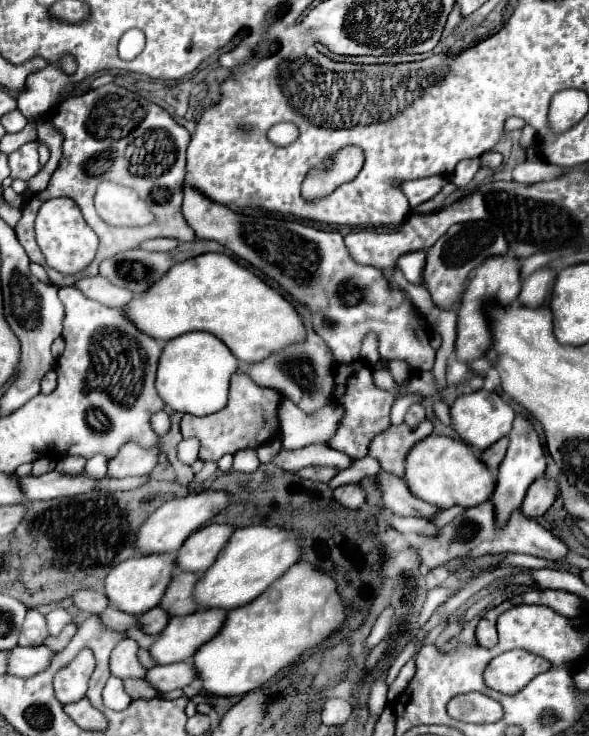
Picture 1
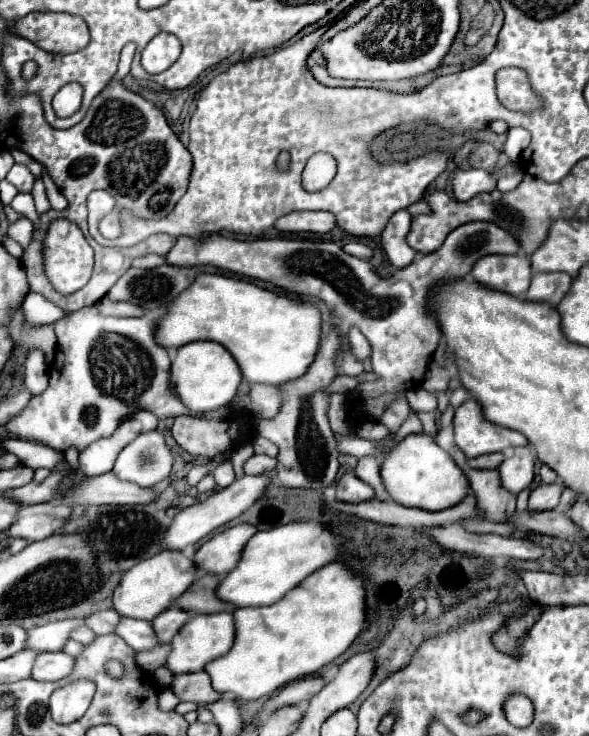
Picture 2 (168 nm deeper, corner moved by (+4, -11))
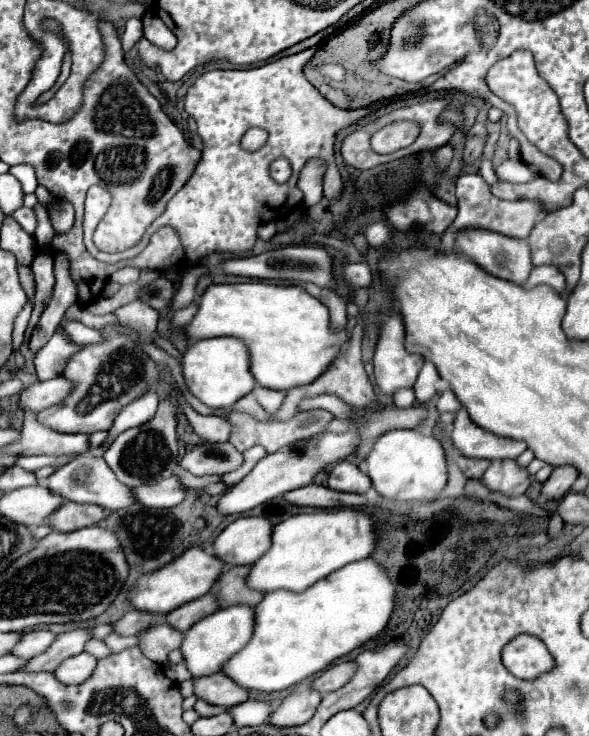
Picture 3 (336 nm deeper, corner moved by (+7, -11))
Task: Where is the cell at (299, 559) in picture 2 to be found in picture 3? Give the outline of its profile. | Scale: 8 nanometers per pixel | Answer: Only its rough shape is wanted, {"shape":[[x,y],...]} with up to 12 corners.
{"shape":[[358,510],[296,514],[250,566],[256,592],[302,592],[370,556]]}

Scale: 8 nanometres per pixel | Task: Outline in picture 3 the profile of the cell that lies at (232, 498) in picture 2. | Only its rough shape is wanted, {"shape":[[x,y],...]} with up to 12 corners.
{"shape":[[386,406],[364,420],[332,420],[304,450],[262,458],[218,500],[222,516],[302,488],[330,462],[424,410]]}

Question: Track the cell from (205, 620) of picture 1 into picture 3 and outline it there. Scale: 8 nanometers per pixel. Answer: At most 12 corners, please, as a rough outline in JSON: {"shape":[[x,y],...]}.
{"shape":[[254,608],[202,618],[180,646],[194,678],[216,674],[246,646]]}

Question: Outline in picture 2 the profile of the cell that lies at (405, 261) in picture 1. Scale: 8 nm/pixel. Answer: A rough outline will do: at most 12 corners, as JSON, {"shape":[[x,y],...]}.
{"shape":[[399,210],[381,232],[387,260],[399,270],[413,262],[405,242],[411,216]]}

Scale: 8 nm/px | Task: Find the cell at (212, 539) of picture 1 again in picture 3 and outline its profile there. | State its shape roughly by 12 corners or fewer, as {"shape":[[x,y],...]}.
{"shape":[[238,518],[212,544],[218,560],[250,566],[270,544],[266,518]]}

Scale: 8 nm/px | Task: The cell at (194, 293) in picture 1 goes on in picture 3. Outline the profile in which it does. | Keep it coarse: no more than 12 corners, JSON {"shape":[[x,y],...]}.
{"shape":[[214,284],[182,328],[244,340],[258,386],[312,384],[348,332],[300,286]]}

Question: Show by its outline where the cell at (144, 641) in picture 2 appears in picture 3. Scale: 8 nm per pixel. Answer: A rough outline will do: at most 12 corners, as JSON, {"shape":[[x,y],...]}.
{"shape":[[156,622],[140,632],[140,650],[156,664],[166,664],[184,634]]}

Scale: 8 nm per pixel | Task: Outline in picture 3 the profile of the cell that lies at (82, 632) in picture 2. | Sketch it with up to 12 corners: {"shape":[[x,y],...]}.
{"shape":[[108,634],[104,644],[112,652],[136,646],[136,636],[124,638],[118,634]]}

